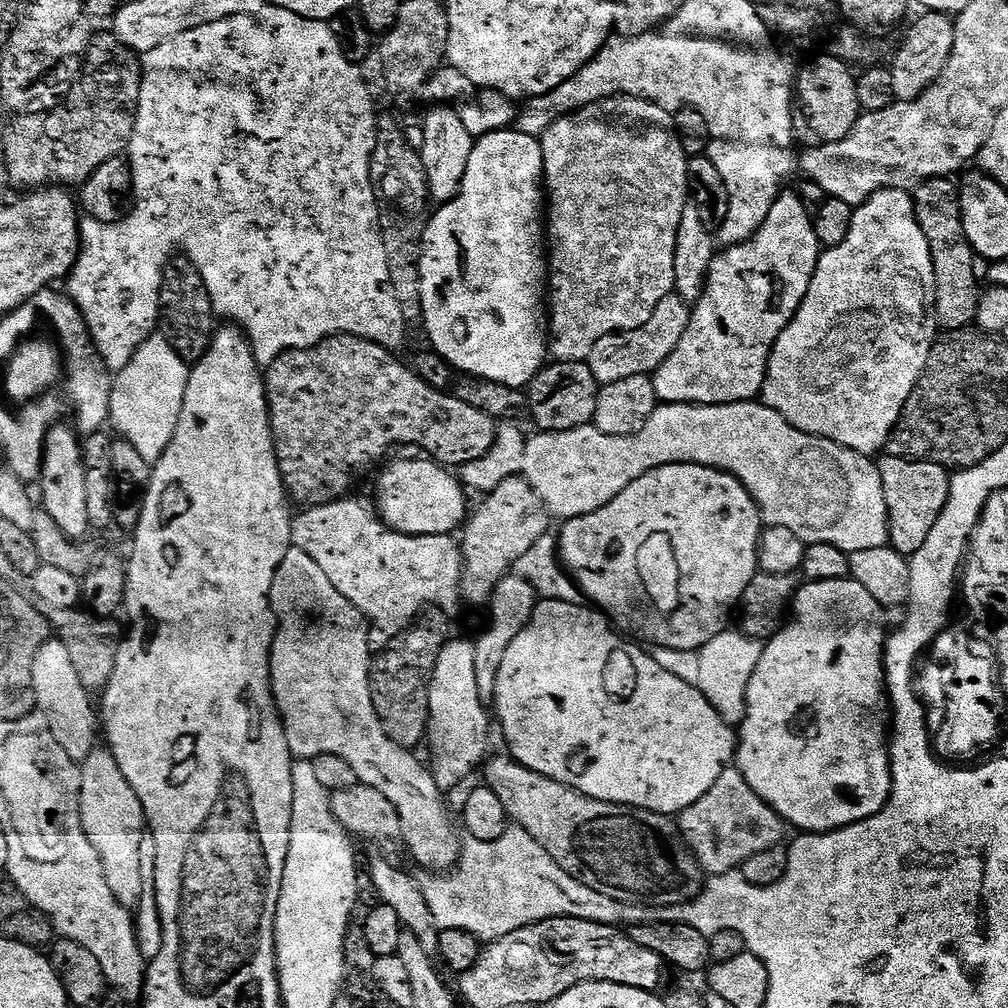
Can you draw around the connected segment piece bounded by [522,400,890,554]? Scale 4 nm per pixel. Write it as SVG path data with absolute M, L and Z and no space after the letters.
M747 400L737 404L660 404L646 422L646 426L642 426L642 430L638 430L633 436L602 434L602 430L598 430L594 426L575 428L565 432L537 431L535 435L529 435L526 440L526 454L524 455L522 475L524 479L530 482L530 486L538 494L538 498L542 498L544 507L548 509L549 513L553 517L560 516L559 519L561 521L573 520L586 514L594 514L594 510L598 510L602 506L606 506L614 498L618 498L618 494L622 494L622 490L626 490L626 486L630 486L630 482L638 482L638 478L642 478L642 474L646 474L650 470L661 468L662 466L670 466L671 464L697 464L707 468L716 468L719 472L729 472L730 475L736 476L738 482L742 482L742 486L746 486L746 490L759 506L763 523L769 528L786 526L786 530L791 530L793 534L798 534L798 538L803 540L805 545L829 544L830 546L838 546L838 550L851 554L858 550L887 548L890 544L888 539L890 522L888 521L888 511L886 510L886 494L882 490L882 474L877 461L871 456L863 456L861 452L850 450L838 442L827 440L821 436L811 436L794 426L790 426L786 422L786 418L782 418L782 414L770 410L762 402Z

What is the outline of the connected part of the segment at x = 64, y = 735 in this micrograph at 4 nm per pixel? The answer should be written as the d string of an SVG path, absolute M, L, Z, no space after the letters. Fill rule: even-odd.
M57 638L45 640L34 658L34 694L39 715L46 718L50 734L58 741L58 746L70 754L70 758L82 762L98 747L98 708L93 693L89 692L70 662L67 647Z

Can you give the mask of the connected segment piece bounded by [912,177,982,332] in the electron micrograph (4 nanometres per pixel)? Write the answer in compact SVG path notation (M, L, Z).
M936 177L917 185L912 197L919 226L930 244L931 256L936 256L933 262L936 271L936 319L939 327L949 332L967 329L975 321L982 284L976 281L977 257L968 260L968 254L973 250L961 222L959 187L947 177Z

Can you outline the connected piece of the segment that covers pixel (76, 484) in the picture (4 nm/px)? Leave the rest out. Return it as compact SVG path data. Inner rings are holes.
M51 427L44 440L43 464L38 477L40 492L44 495L42 508L50 514L50 518L54 518L54 522L58 522L58 530L62 530L64 536L80 540L90 532L86 518L84 454L77 433L71 427L69 429L60 427Z

